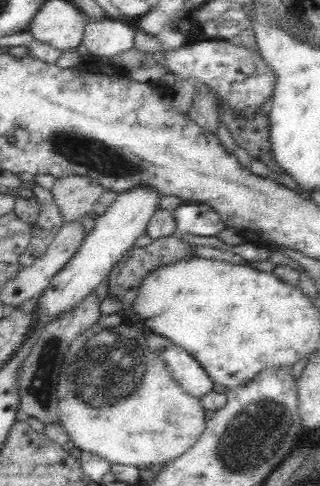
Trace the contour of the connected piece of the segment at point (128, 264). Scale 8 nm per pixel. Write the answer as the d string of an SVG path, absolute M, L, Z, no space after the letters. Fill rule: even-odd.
M168 235L165 237L160 237L153 239L150 244L144 247L132 247L128 250L128 253L116 264L116 267L110 272L110 275L107 276L108 283L108 295L117 300L120 303L119 314L123 317L125 324L131 325L134 329L144 332L149 332L148 325L142 321L140 315L134 313L134 302L138 298L138 292L140 292L140 286L144 282L144 278L148 274L152 273L158 268L163 268L164 266L169 266L170 264L193 260L197 257L196 245L191 245L185 241L182 243L175 239L176 235Z

